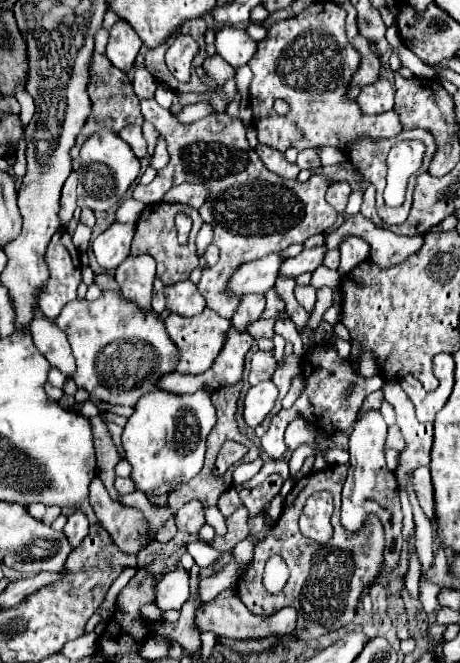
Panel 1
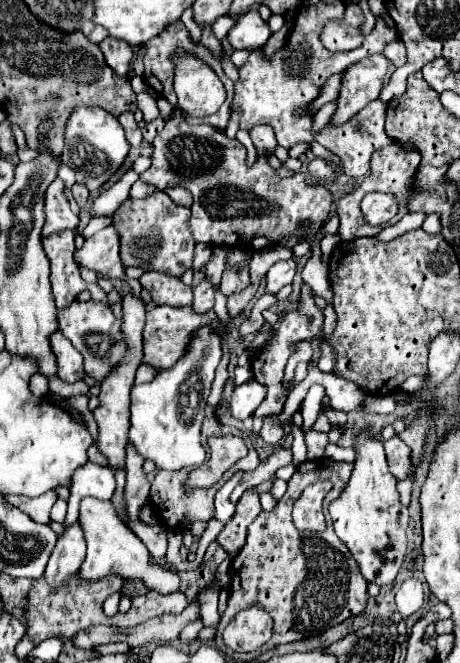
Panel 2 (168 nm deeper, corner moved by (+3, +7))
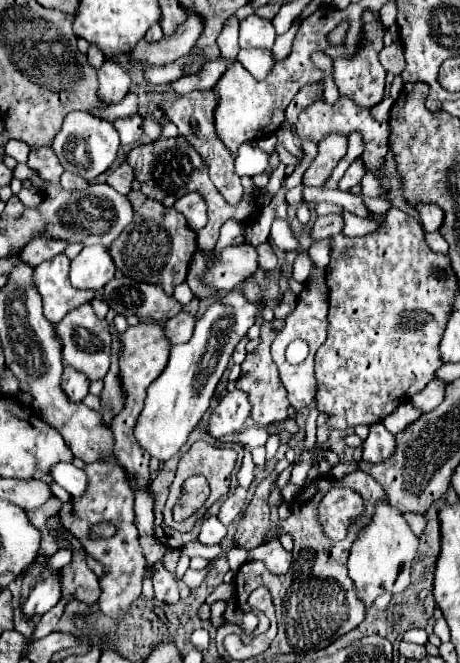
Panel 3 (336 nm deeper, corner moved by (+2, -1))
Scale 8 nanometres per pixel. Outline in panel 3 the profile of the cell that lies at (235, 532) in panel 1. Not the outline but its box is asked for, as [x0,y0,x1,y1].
[235,472,279,550]

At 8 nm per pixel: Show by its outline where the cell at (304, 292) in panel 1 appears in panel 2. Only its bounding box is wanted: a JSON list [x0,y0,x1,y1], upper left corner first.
[318,340,336,372]

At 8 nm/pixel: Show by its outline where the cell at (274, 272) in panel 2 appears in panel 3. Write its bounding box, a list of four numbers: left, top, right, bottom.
[135,292,257,462]

